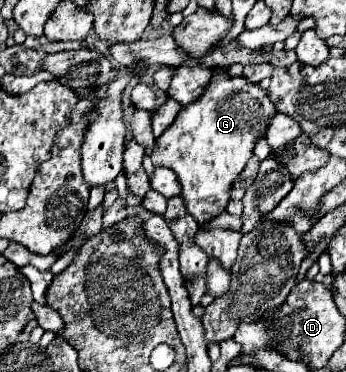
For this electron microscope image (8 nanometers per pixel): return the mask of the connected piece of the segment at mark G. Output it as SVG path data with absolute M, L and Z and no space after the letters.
M215 67L203 97L181 107L173 125L155 141L153 165L169 167L177 173L183 187L181 197L197 223L203 225L225 211L231 181L251 159L255 141L265 135L275 113L277 109L265 89L245 77L231 77L223 67Z

